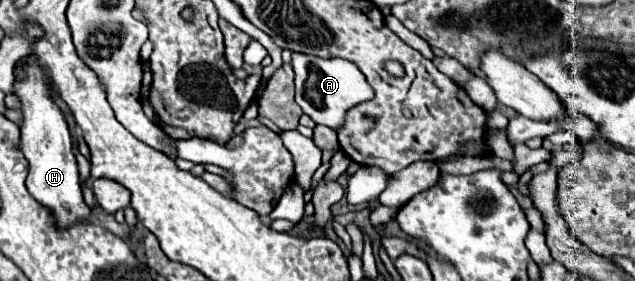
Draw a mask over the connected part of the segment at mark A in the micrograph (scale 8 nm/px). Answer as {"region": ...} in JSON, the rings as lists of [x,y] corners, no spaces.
{"region":[[[292,53],[292,67],[296,73],[296,103],[316,123],[338,131],[344,125],[346,113],[358,103],[374,97],[372,87],[366,83],[362,71],[344,59],[316,59],[308,55]]]}

